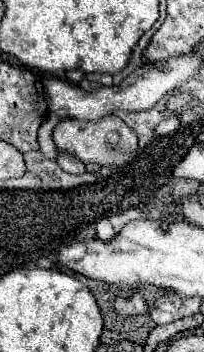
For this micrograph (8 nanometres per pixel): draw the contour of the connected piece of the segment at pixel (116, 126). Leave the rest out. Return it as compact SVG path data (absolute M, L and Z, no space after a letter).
M107 115L101 121L79 121L79 119L63 119L53 129L53 141L61 153L73 155L81 163L95 163L99 167L117 167L123 169L127 163L131 163L137 153L137 133L129 131L129 125L125 125L119 117Z

